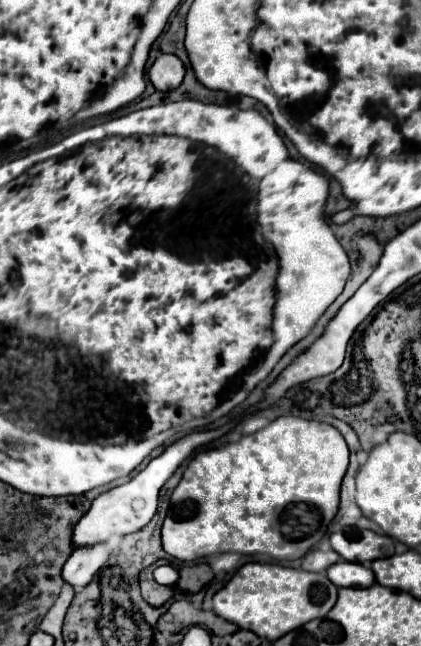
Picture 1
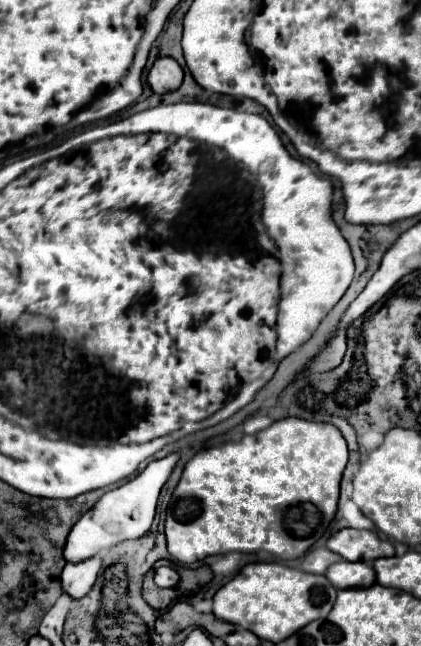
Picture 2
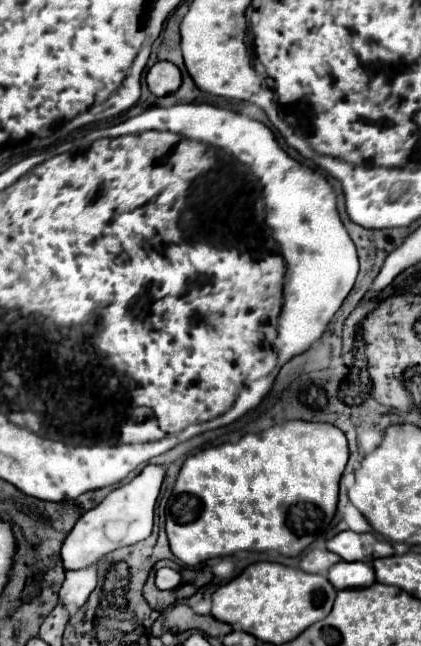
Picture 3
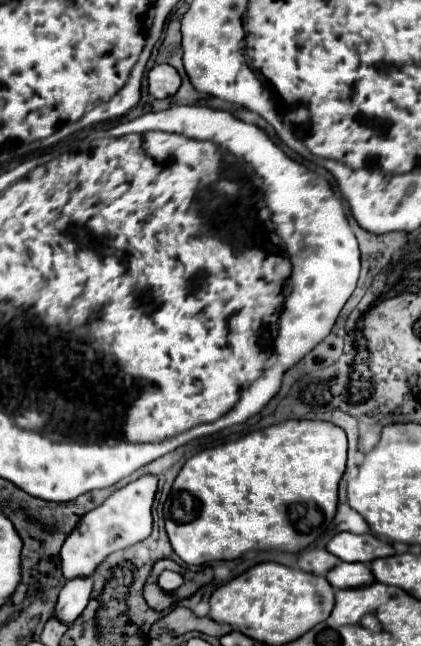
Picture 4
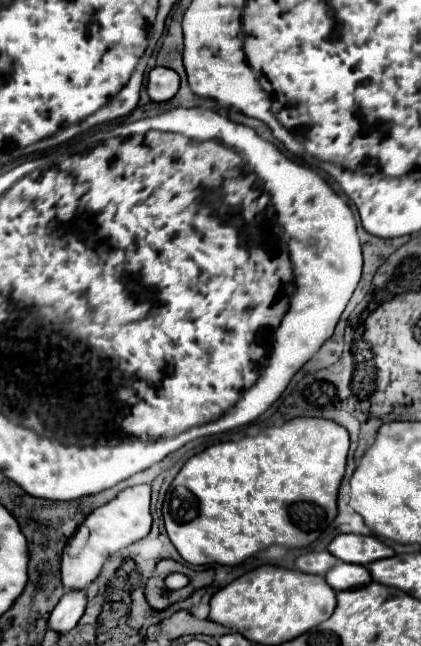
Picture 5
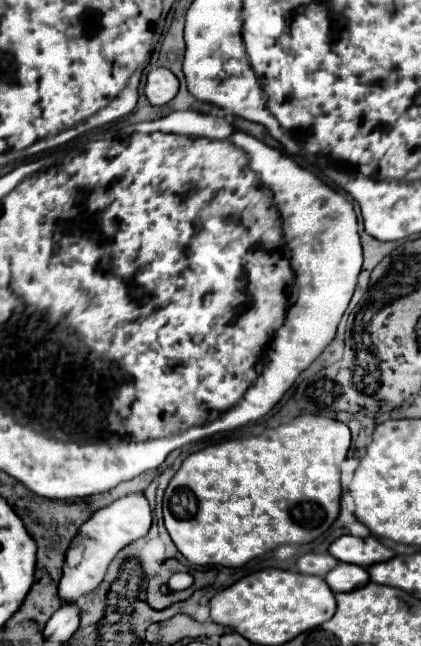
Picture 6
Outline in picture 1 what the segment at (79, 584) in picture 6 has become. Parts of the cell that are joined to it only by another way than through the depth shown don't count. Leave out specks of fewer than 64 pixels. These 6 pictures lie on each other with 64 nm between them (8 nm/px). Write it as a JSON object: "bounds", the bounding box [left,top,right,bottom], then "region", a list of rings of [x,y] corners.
{"bounds":[72,424,234,550],"region":[[[228,424],[220,430],[208,430],[208,432],[196,432],[196,434],[190,434],[182,440],[178,440],[176,444],[168,446],[164,450],[162,456],[158,458],[152,458],[148,462],[148,466],[136,474],[132,480],[128,480],[126,484],[122,486],[116,486],[104,494],[100,494],[90,510],[80,518],[80,522],[74,526],[74,532],[72,532],[72,546],[74,550],[78,548],[84,548],[84,546],[94,546],[94,544],[100,544],[100,542],[106,542],[112,538],[112,534],[134,534],[138,530],[142,530],[150,520],[152,516],[156,514],[156,506],[158,506],[158,492],[160,488],[164,486],[164,482],[174,474],[174,470],[182,464],[182,460],[200,444],[206,444],[218,436],[222,436],[226,430],[230,430],[234,424]]]}

